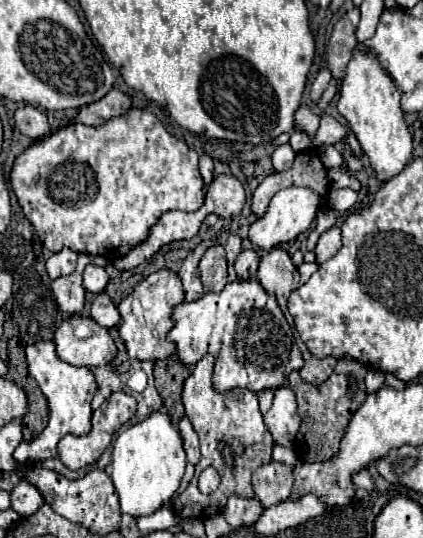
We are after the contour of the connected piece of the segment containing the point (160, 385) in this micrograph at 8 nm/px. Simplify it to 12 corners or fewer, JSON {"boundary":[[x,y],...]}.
{"boundary":[[176,354],[154,362],[154,384],[174,424],[184,416],[190,368]]}

